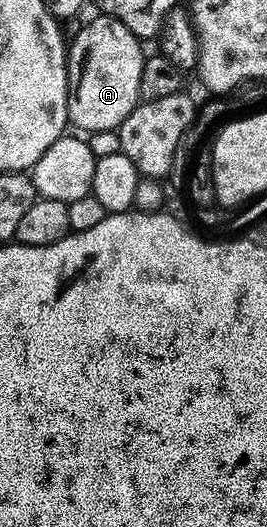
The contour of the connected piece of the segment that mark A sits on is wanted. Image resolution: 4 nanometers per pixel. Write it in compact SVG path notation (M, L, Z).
M96 16L93 22L88 22L80 31L76 34L76 39L71 39L70 45L66 50L66 65L68 67L68 121L74 127L84 130L80 132L95 132L98 130L115 130L119 131L120 125L126 120L126 116L130 116L130 112L140 102L140 93L138 92L138 80L142 80L142 64L146 57L145 51L140 51L142 46L141 39L137 38L136 35L131 34L126 28L126 24L122 24L116 18L110 18L107 16Z

